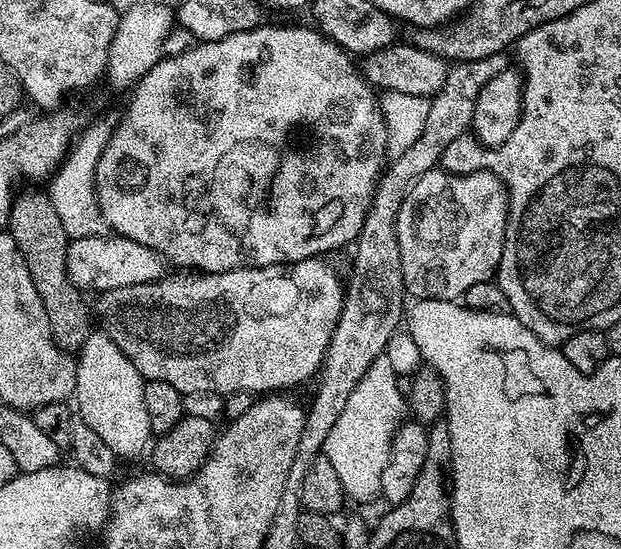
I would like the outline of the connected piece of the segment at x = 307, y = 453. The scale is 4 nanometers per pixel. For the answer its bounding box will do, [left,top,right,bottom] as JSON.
[289,53,510,472]

